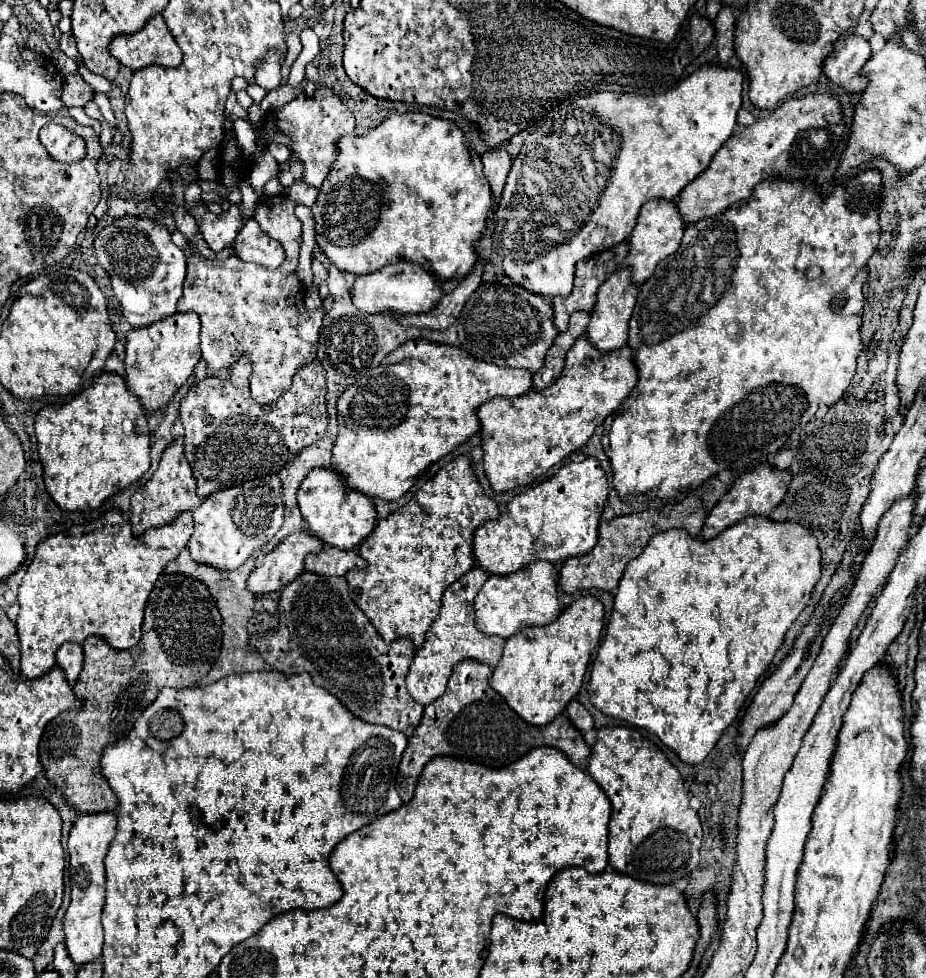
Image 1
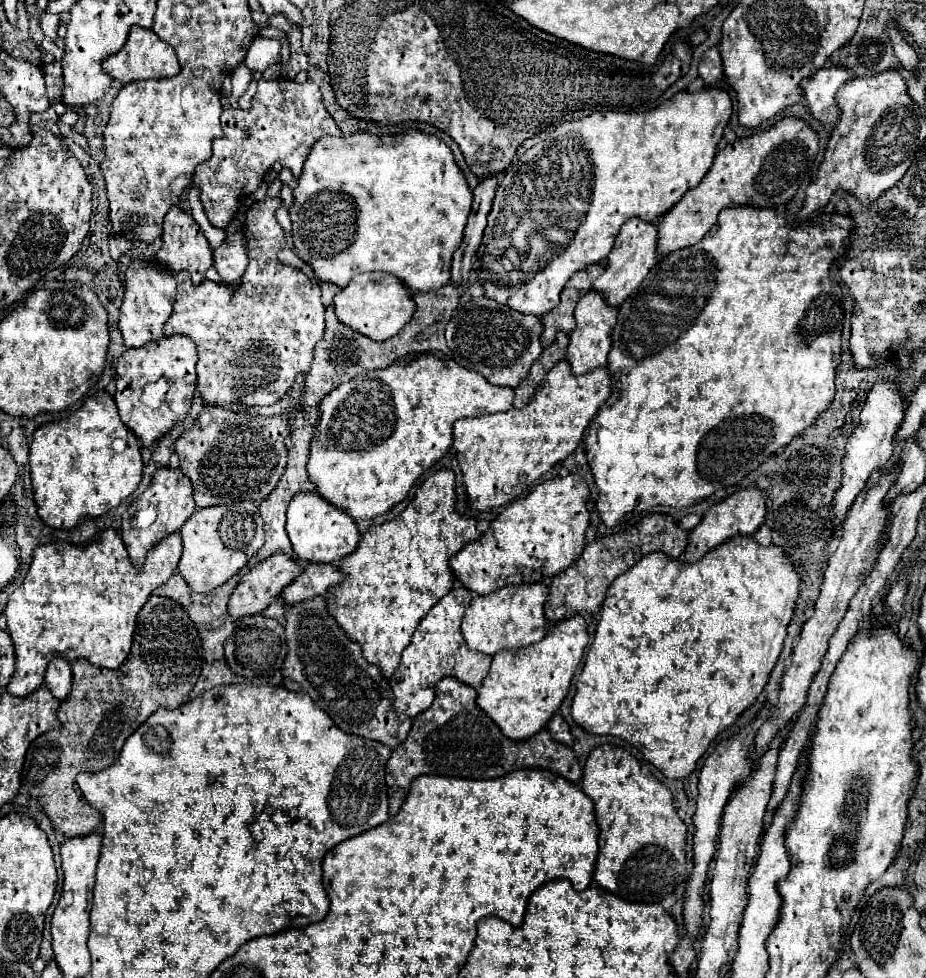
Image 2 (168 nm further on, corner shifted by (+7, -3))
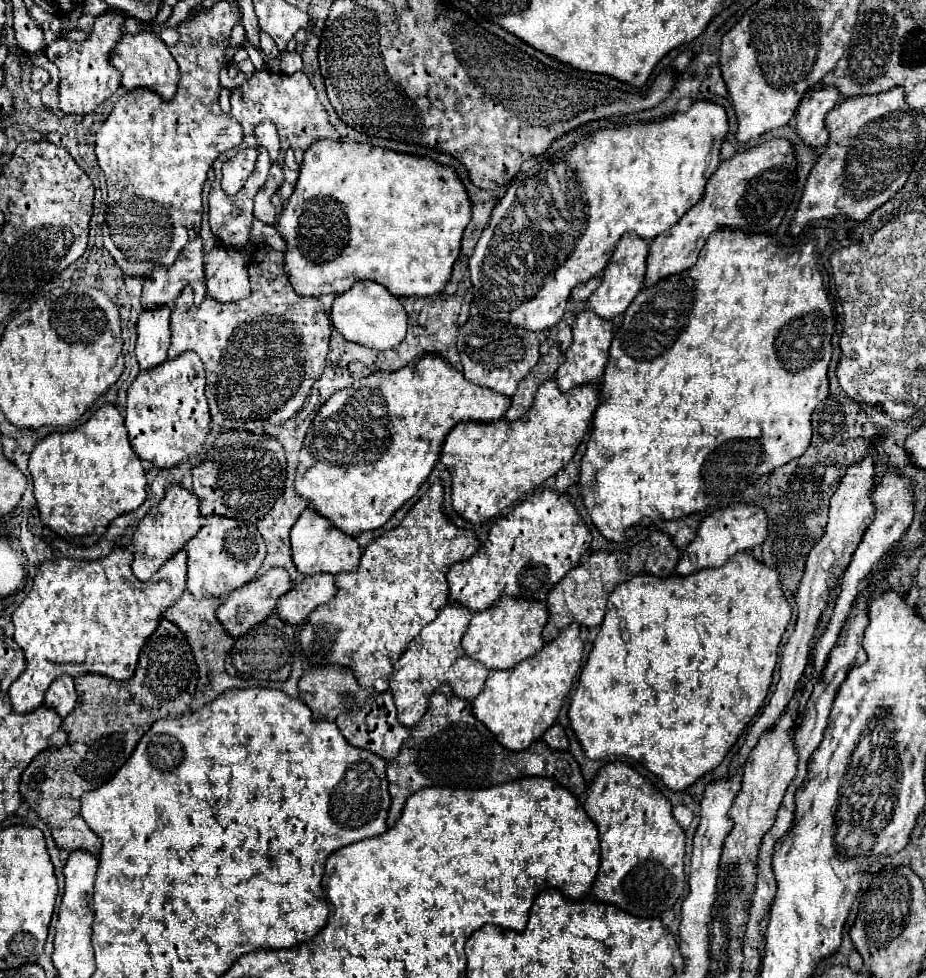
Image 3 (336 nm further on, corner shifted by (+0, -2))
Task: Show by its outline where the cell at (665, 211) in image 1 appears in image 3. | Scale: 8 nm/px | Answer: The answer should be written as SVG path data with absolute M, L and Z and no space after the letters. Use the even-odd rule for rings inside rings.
M626 232L618 244L616 250L608 262L608 266L604 268L602 274L602 284L598 286L598 290L588 298L588 308L594 310L598 316L612 320L614 316L622 314L632 298L638 294L638 290L644 286L644 276L646 276L646 258L648 258L648 242L644 238L638 238L636 232Z

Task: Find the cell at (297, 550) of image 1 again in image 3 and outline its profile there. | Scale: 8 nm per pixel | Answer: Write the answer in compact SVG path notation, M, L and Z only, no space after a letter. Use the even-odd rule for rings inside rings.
M276 566L276 568L268 570L266 574L262 574L260 578L256 578L256 580L244 584L244 586L240 586L240 590L234 590L226 598L226 602L216 610L216 616L220 618L220 622L224 624L224 628L228 630L228 634L232 634L236 638L236 636L244 634L250 626L254 626L254 624L262 622L266 616L270 616L272 610L276 608L278 598L282 594L286 594L290 588L292 588L292 580L290 580L288 572L284 568L280 568L280 566Z

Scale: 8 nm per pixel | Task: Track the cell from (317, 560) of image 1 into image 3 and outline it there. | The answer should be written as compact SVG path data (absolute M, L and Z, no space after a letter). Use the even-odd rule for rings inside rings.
M314 574L306 576L300 584L292 586L276 606L276 614L282 622L288 624L302 624L308 614L328 602L336 594L336 582L332 574Z

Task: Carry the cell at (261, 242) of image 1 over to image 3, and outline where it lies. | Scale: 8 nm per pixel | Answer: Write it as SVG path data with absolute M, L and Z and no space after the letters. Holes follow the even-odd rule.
M212 248L206 260L208 294L218 302L236 302L250 296L248 266L240 254Z

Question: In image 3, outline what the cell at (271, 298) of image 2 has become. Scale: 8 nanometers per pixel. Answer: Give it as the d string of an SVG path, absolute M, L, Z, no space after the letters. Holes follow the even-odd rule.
M268 244L258 246L250 260L250 284L252 294L246 300L222 304L206 296L200 306L190 304L192 288L184 288L170 316L172 344L168 358L176 358L186 350L200 354L206 368L206 398L212 422L234 430L252 430L252 422L284 422L296 414L308 398L310 386L322 376L330 346L330 320L324 304L320 298L296 294L284 270L284 252L276 252Z

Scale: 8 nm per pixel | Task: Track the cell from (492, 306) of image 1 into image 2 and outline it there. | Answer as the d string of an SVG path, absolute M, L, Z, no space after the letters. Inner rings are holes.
M477 297L477 299L467 301L465 305L461 305L453 313L451 321L445 327L447 345L449 345L451 353L453 353L451 357L455 359L455 363L459 363L461 367L465 367L469 371L475 371L475 373L483 375L491 385L511 387L511 389L515 389L527 377L533 361L541 355L541 351L543 351L541 341L539 341L541 333L543 333L543 325L541 325L539 317L521 315L521 313L509 309L509 307L497 305L497 301L487 299L487 297Z

